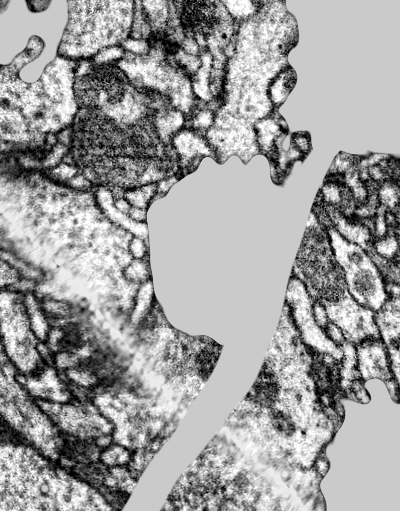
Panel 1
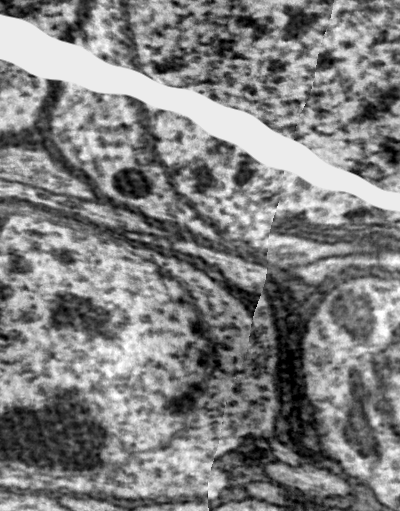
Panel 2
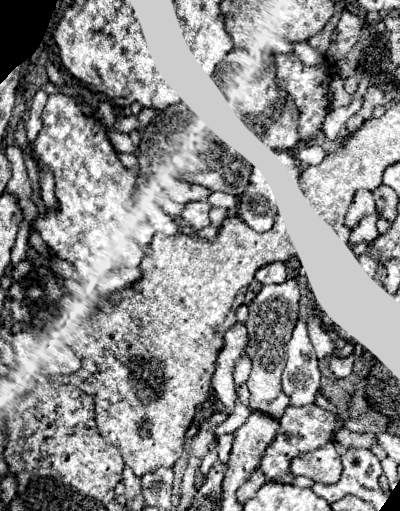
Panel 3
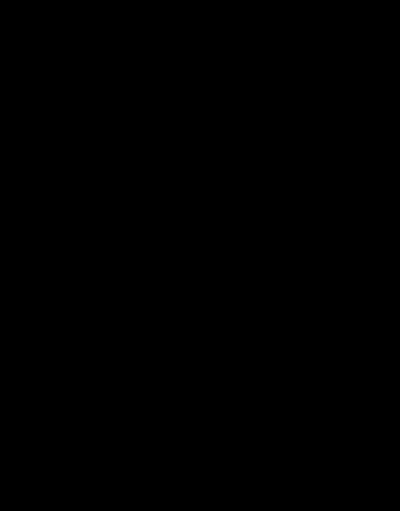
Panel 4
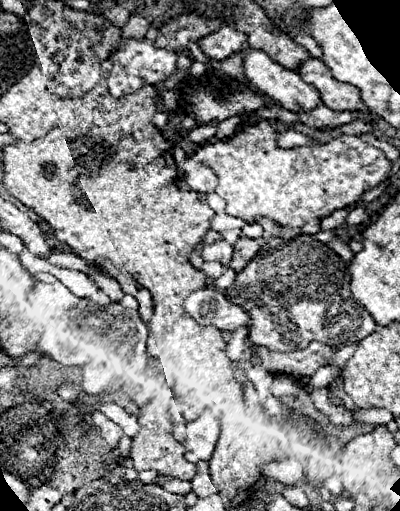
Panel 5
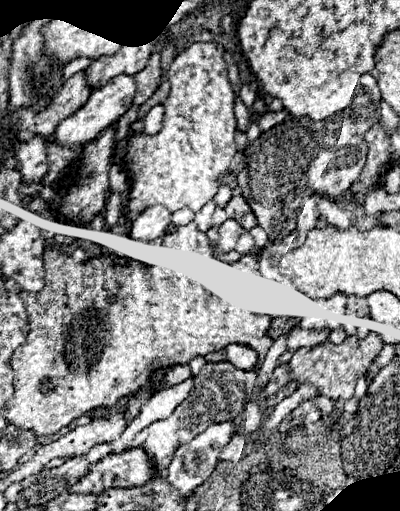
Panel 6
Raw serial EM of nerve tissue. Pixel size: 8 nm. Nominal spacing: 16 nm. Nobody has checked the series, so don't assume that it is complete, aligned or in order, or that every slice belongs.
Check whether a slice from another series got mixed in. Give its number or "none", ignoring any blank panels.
2

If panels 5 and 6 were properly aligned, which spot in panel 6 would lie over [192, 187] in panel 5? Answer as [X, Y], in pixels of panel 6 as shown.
[159, 235]

